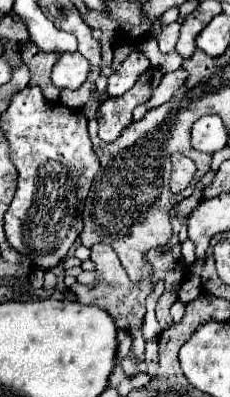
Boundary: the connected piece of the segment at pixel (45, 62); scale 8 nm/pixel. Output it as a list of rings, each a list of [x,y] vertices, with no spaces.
[[[25,41],[21,47],[21,59],[23,63],[27,65],[29,73],[31,73],[31,79],[29,79],[29,85],[37,85],[41,87],[43,91],[43,97],[49,99],[49,101],[55,101],[55,87],[49,79],[49,73],[51,73],[51,67],[55,65],[55,61],[59,57],[55,57],[55,53],[45,53],[45,51],[39,51],[39,47],[33,43],[33,41]]]

